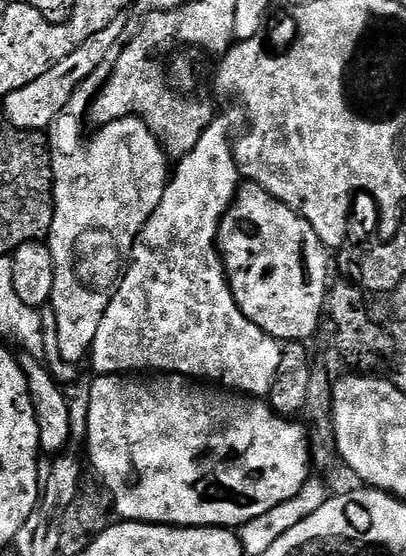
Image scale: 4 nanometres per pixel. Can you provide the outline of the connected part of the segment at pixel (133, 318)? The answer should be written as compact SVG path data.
M217 114L212 123L198 139L198 145L190 149L183 159L175 164L176 172L172 179L167 180L168 188L162 197L162 205L154 209L150 221L142 229L142 233L136 239L132 250L132 258L128 260L128 266L116 288L114 297L102 317L102 325L98 325L98 337L94 337L90 364L96 375L122 375L125 373L171 373L173 375L186 375L197 381L207 381L212 385L219 385L224 389L231 389L236 393L243 393L249 397L268 397L271 393L271 386L274 385L275 374L278 373L278 365L281 353L281 344L272 336L268 335L258 325L254 325L238 309L238 305L232 296L232 290L228 284L228 277L224 274L224 264L218 250L218 236L220 223L224 220L224 214L228 212L232 202L236 199L236 192L240 189L242 176L236 167L236 152L234 150L234 139L232 135L232 119L228 115Z

